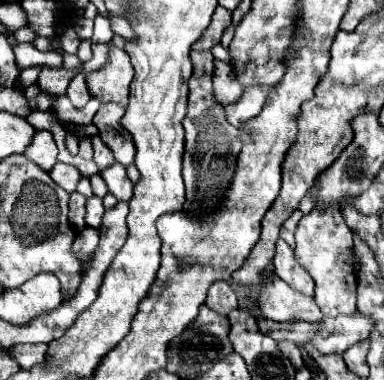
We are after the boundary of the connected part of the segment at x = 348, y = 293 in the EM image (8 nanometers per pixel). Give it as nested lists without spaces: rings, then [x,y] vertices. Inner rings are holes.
[[[320,209],[310,211],[308,215],[304,215],[298,223],[296,229],[296,247],[294,247],[294,255],[296,261],[310,273],[310,277],[316,283],[314,289],[314,297],[316,303],[320,305],[320,311],[326,317],[336,317],[342,313],[354,313],[356,311],[356,277],[354,277],[354,265],[350,263],[352,259],[352,247],[350,247],[350,229],[340,213],[340,209],[324,209],[324,213],[320,213]]]

